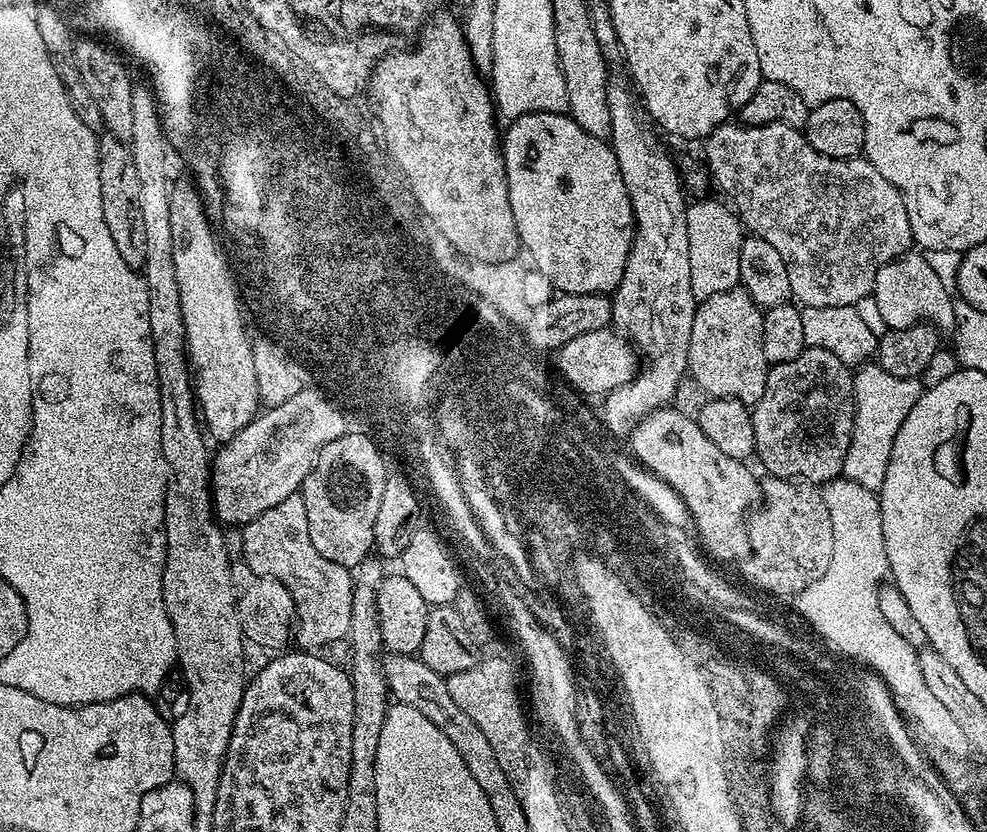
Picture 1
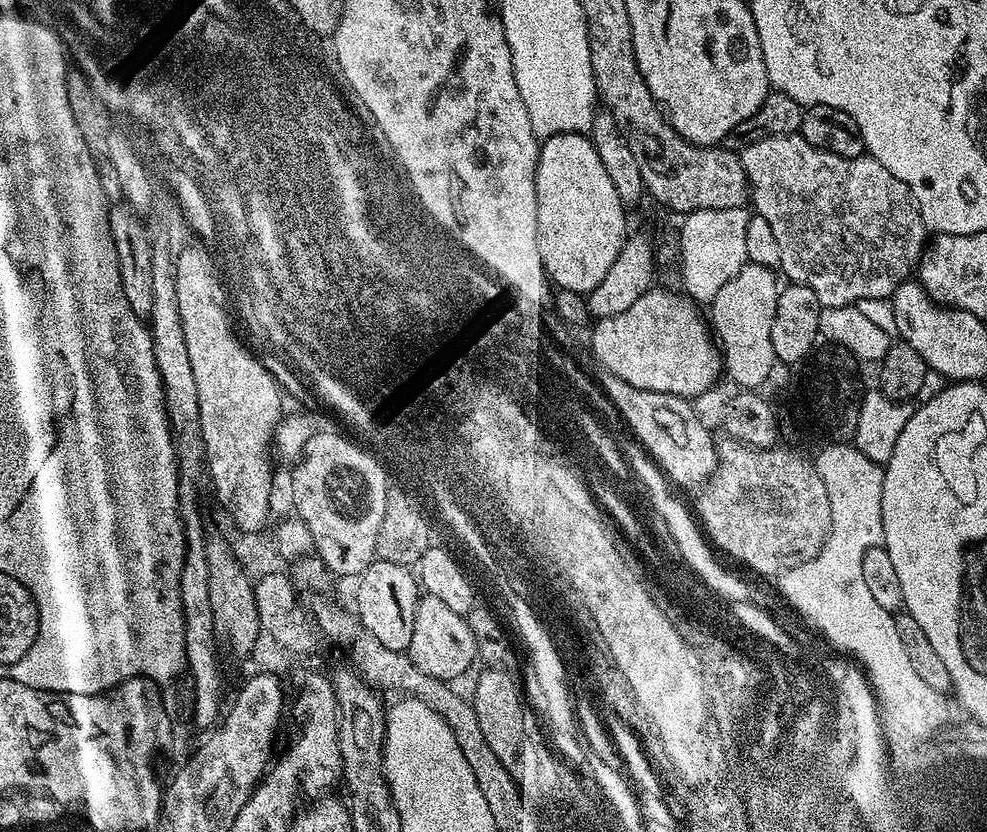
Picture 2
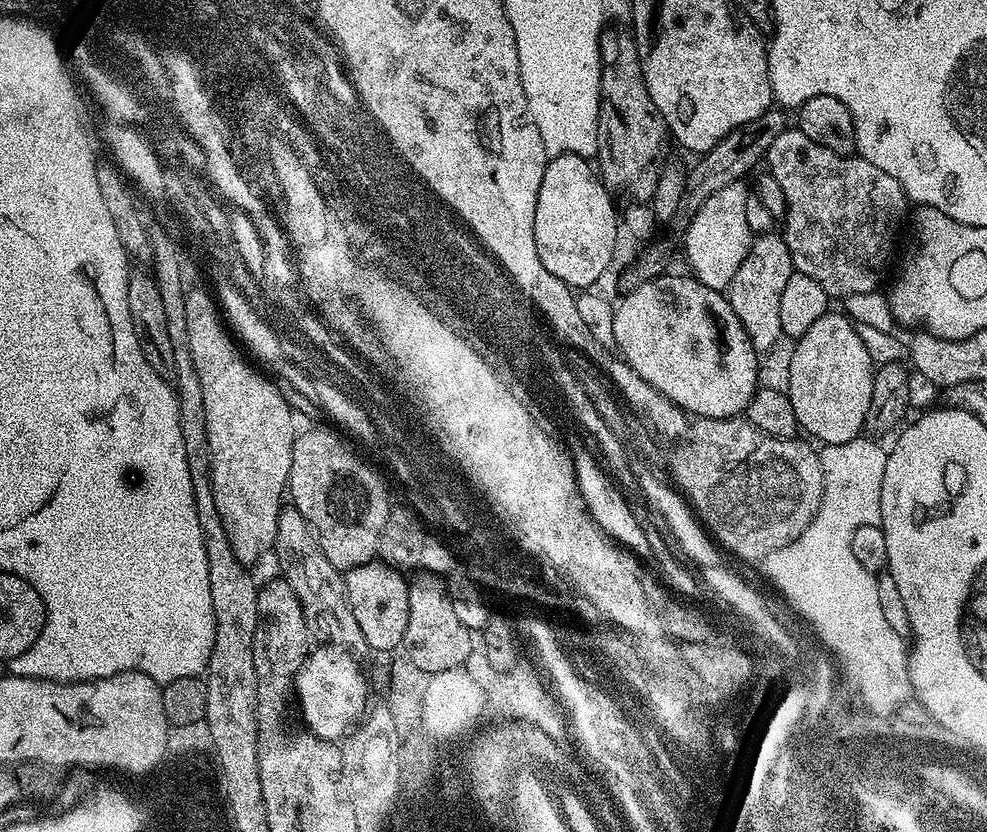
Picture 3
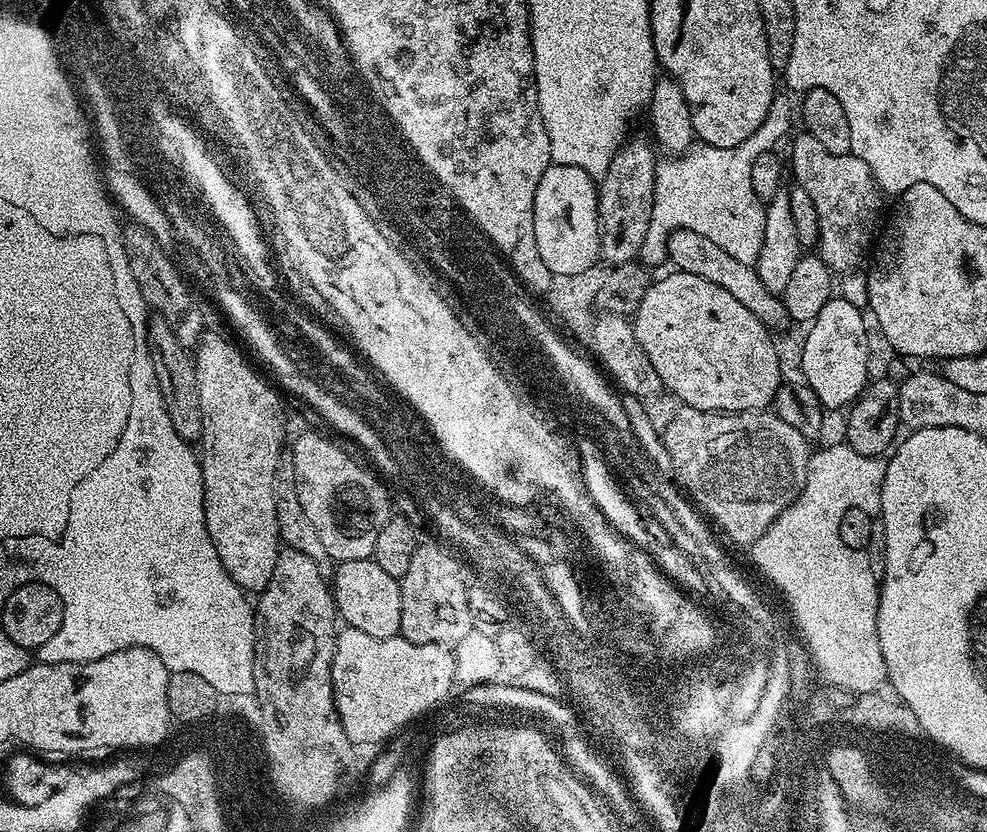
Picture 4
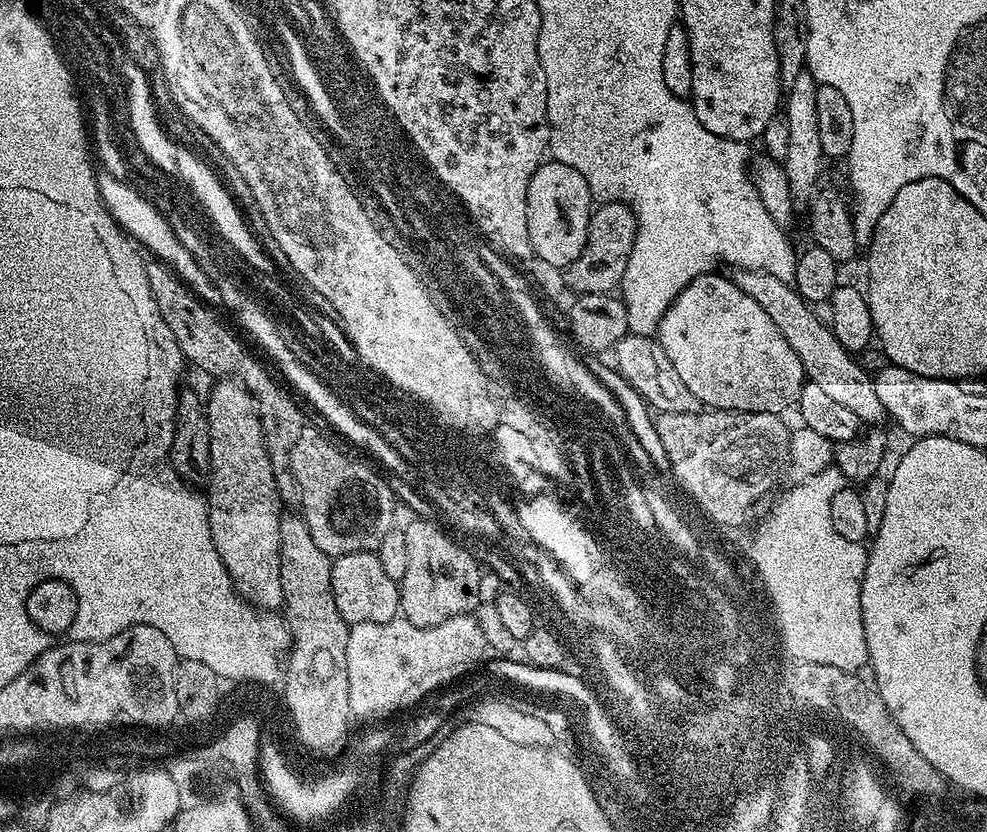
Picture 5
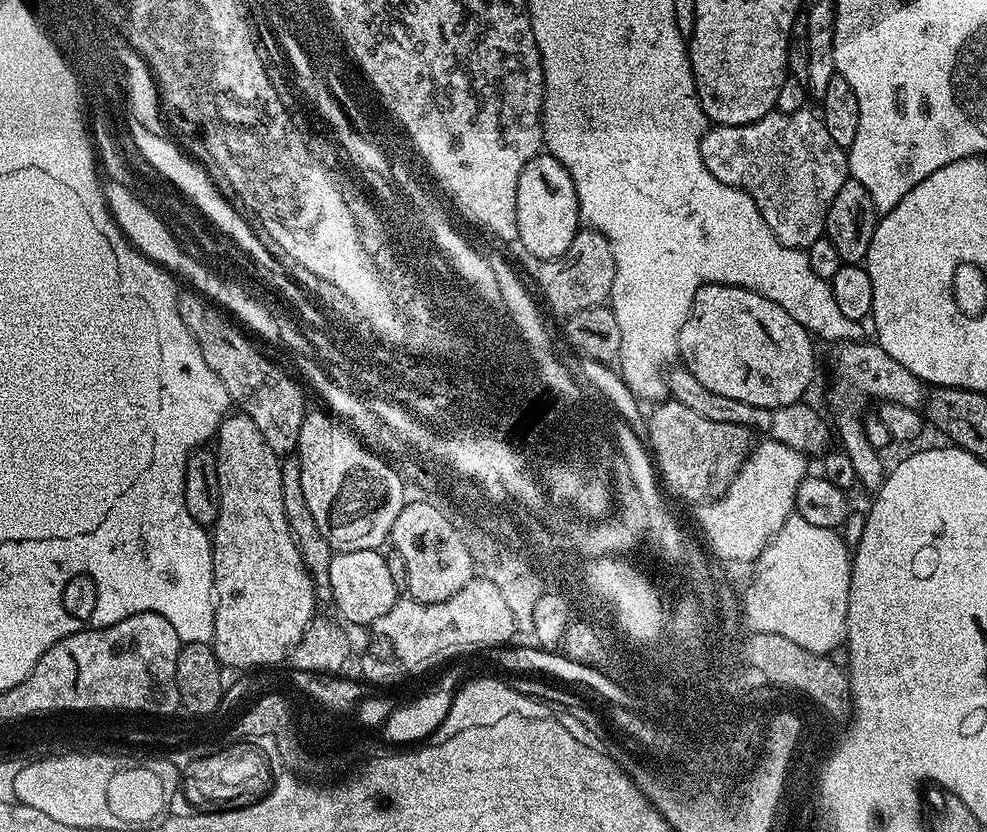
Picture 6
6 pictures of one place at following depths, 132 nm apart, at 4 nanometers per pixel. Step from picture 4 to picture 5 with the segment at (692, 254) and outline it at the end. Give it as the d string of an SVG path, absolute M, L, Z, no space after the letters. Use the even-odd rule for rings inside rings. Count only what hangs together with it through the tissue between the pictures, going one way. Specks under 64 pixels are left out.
M737 268L731 273L730 278L778 326L782 338L790 342L790 350L798 354L798 358L804 367L805 377L814 386L822 389L822 394L827 394L833 402L839 402L841 406L847 406L853 414L858 414L861 425L880 424L886 420L886 413L882 406L882 401L878 398L878 393L874 390L874 379L869 373L862 370L859 359L854 358L853 353L844 349L834 338L831 327L824 324L815 316L813 305L802 299L796 293L795 287L789 281L782 278L774 278L774 274L766 274L760 270L746 270Z

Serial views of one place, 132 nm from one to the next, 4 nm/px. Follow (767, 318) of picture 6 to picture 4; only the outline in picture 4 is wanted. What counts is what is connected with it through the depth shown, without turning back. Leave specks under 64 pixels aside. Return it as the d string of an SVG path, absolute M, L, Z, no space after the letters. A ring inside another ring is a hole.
M672 270L669 273L669 276L664 276L661 280L653 279L649 283L646 294L632 320L632 329L638 338L638 346L642 346L642 350L646 350L646 358L650 358L650 363L653 364L661 385L665 389L669 388L680 399L681 405L698 410L706 410L707 412L754 412L767 409L775 401L776 391L780 389L782 383L780 356L776 353L775 342L772 341L773 333L757 316L750 314L750 310L746 310L746 306L742 306L742 302L738 302L738 298L734 298L734 294L722 290L722 286L714 286L714 282L706 282L706 278L698 278L698 274L686 274L679 270Z

